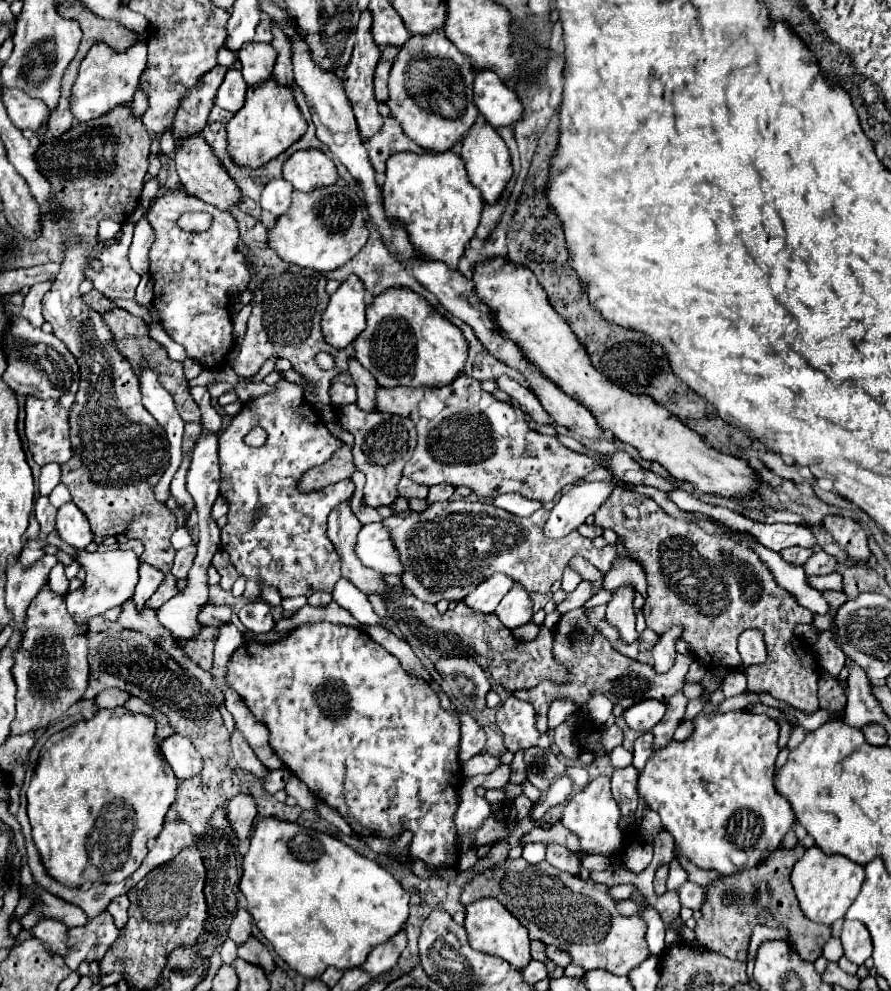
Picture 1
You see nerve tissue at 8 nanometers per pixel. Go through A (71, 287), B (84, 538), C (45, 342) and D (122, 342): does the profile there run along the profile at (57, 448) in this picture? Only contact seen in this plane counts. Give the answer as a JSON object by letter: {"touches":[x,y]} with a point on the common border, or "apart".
{"A":{"touches":[69,438]},"B":"apart","C":{"touches":[42,398]},"D":"apart"}

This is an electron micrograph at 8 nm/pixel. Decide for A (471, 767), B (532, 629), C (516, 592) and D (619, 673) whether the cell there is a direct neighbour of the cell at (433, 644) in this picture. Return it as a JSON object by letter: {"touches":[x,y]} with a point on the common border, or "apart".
{"A":"apart","B":{"touches":[526,640]},"C":{"touches":[501,622]},"D":{"touches":[551,680]}}

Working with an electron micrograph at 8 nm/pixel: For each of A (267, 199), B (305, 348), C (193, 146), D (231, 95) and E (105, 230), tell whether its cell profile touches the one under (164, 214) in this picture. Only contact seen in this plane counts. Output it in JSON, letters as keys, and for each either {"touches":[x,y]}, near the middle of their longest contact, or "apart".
{"A":"apart","B":{"touches":[238,234]},"C":{"touches":[202,200]},"D":"apart","E":"apart"}

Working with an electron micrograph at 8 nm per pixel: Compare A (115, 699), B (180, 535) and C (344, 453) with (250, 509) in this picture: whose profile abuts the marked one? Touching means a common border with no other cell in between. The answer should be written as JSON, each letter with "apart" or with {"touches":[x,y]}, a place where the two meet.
{"A":"apart","B":"apart","C":{"touches":[316,466]}}

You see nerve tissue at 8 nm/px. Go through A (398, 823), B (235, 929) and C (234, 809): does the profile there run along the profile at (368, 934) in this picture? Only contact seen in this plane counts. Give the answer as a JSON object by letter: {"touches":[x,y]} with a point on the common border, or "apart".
{"A":"apart","B":{"touches":[250,915]},"C":{"touches":[253,829]}}

